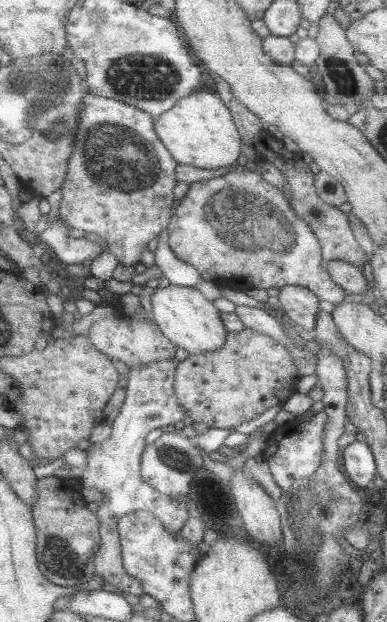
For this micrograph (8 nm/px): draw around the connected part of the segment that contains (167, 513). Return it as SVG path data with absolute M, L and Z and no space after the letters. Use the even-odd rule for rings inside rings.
M160 360L160 362L154 362L146 368L132 368L129 367L129 372L127 374L128 384L127 384L127 397L124 406L120 414L115 419L112 424L112 431L110 435L107 436L101 443L92 444L86 451L88 454L88 467L80 471L79 479L84 483L84 487L94 488L100 492L100 501L98 502L99 509L97 510L98 516L102 525L100 525L101 537L103 538L102 546L98 550L98 556L96 556L96 568L98 568L97 574L102 574L108 583L111 583L118 589L122 589L130 594L136 596L142 596L144 594L144 589L142 589L142 583L124 567L124 561L122 557L122 545L121 545L121 534L119 533L119 520L128 515L132 511L144 510L150 511L160 520L162 524L165 524L166 528L174 534L180 533L185 527L185 524L190 518L188 514L188 506L184 508L184 502L180 506L180 502L171 496L162 494L160 491L155 489L152 485L147 484L142 475L142 457L144 450L146 450L149 444L146 444L146 436L156 430L156 428L170 426L170 424L176 424L178 420L183 422L188 422L188 414L184 410L184 407L179 402L177 392L175 391L175 376L178 365L170 360Z

